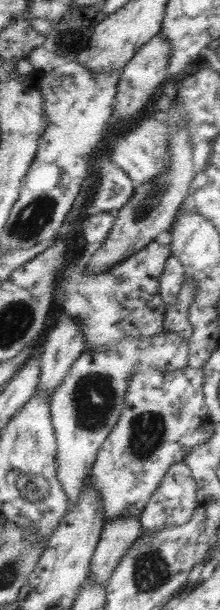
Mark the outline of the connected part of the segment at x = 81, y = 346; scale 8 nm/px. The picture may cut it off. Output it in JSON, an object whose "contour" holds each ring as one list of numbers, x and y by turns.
{"contour":[[69,314,61,315,44,333,42,347,41,374,36,390,52,395,87,348,82,326]]}

